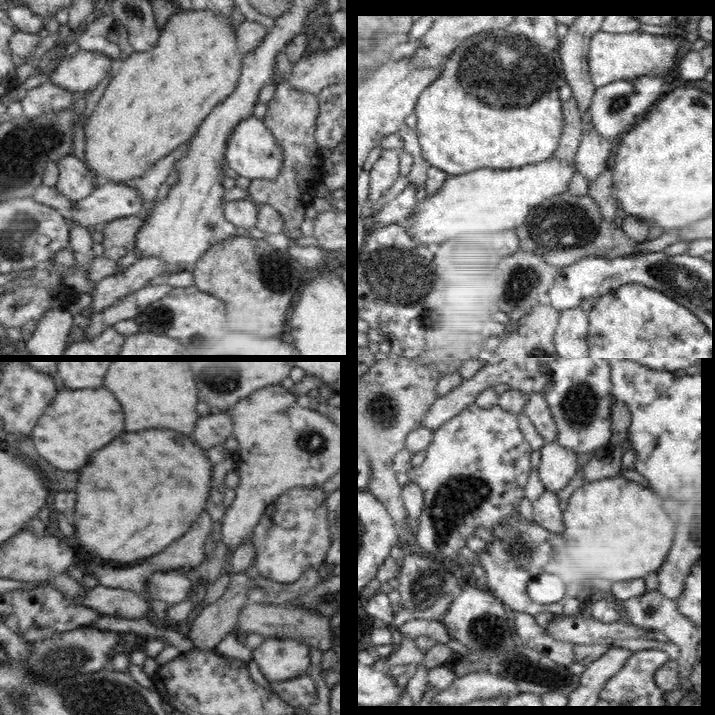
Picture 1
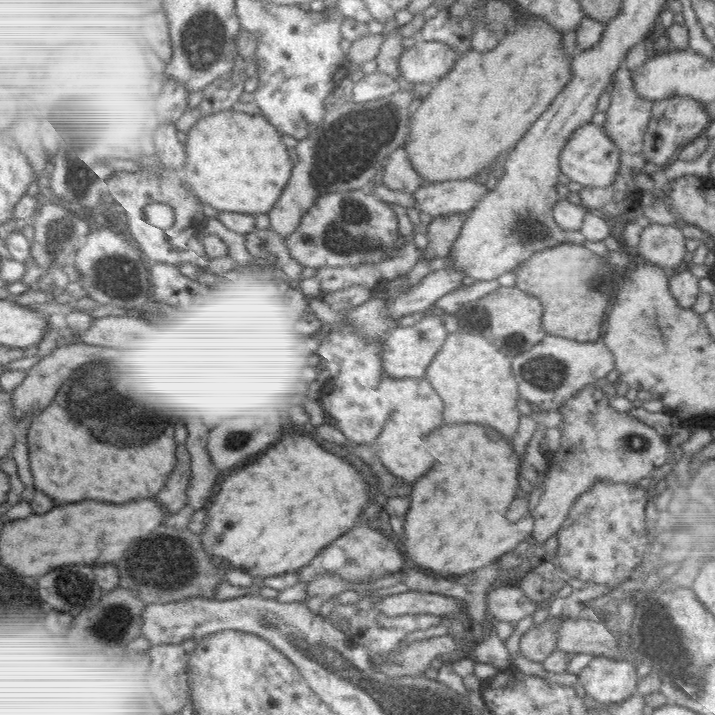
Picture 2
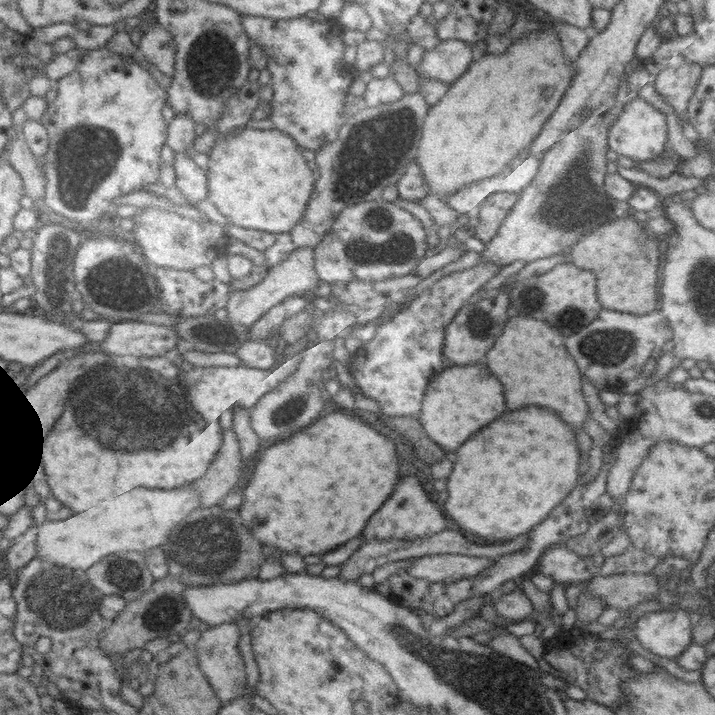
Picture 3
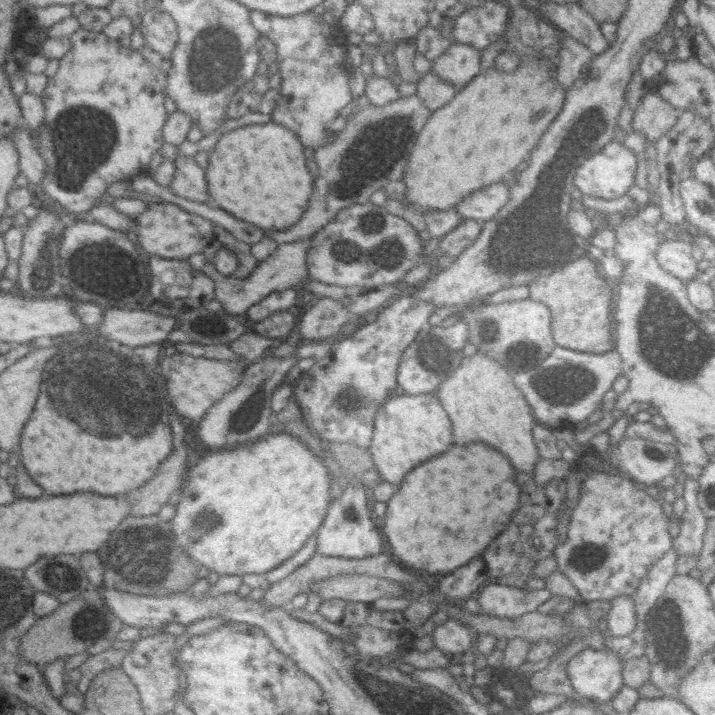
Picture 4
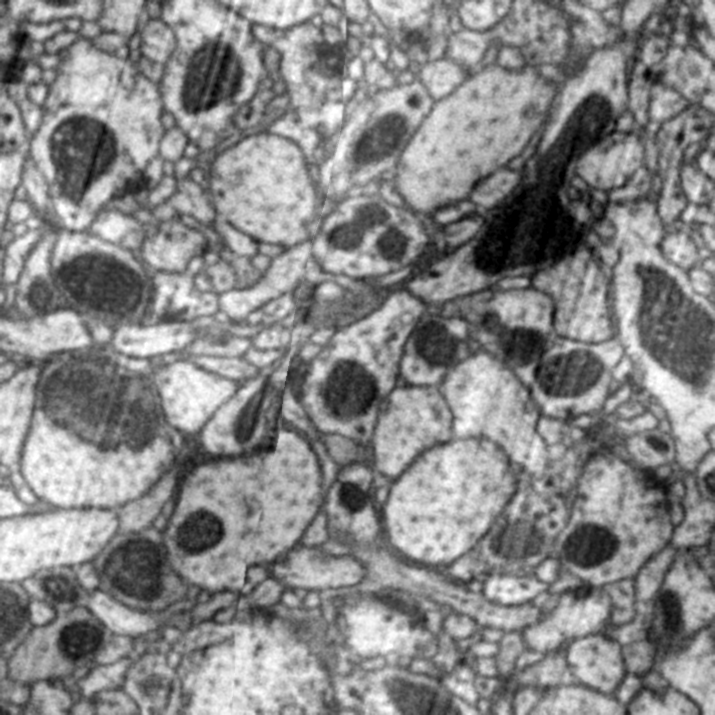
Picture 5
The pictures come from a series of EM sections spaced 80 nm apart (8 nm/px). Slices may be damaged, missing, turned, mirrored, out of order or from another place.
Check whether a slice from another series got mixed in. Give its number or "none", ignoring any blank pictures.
none

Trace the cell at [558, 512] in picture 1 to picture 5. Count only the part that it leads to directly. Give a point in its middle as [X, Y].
[190, 199]

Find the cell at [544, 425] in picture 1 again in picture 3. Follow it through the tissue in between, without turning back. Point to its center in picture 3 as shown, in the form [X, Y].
[158, 46]

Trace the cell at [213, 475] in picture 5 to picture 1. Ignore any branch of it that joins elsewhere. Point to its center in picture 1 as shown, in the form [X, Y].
[695, 150]

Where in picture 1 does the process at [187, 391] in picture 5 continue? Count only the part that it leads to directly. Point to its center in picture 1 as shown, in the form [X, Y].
[612, 58]

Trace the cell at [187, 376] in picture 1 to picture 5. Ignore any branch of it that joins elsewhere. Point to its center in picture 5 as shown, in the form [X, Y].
[488, 401]

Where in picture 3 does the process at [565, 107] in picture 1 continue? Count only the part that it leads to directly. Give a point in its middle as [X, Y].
[224, 473]

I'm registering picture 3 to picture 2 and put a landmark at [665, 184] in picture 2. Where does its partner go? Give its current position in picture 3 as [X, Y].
[711, 150]

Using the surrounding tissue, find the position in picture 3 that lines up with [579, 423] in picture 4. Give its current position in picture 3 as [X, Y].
[630, 385]

